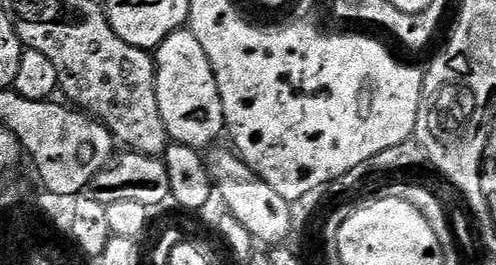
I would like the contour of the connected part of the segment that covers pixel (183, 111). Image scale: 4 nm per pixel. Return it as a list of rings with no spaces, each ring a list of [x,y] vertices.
[[[181,29],[170,33],[170,37],[166,37],[166,41],[156,48],[154,62],[158,109],[169,140],[173,144],[181,143],[184,149],[202,149],[198,147],[208,147],[219,135],[223,136],[226,128],[218,81],[214,77],[214,69],[210,69],[206,52],[202,45],[198,45],[198,37],[194,37],[192,30]]]

